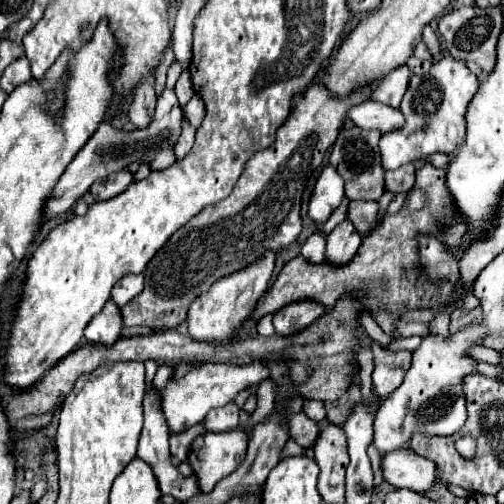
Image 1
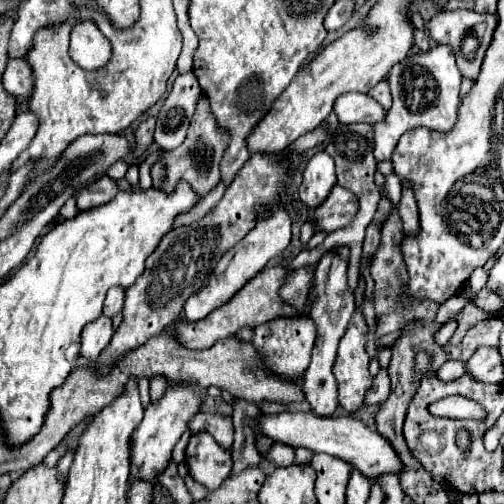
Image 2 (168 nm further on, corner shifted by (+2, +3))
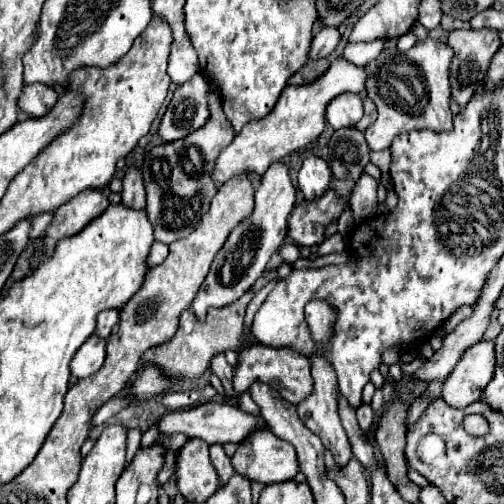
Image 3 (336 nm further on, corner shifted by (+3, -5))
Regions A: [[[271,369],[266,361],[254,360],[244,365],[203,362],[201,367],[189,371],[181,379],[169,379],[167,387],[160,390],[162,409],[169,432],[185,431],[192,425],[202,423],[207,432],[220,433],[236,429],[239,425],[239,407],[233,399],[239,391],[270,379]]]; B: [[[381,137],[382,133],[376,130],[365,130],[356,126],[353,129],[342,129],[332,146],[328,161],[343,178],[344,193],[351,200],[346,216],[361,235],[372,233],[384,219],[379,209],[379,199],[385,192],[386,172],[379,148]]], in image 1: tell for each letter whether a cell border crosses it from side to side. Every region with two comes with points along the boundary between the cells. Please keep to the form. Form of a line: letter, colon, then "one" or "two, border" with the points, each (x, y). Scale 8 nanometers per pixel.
A: two, border (232, 401), (230, 400), (221, 406), (215, 406), (204, 417), (202, 422)
B: two, border (351, 200), (365, 200), (378, 200)

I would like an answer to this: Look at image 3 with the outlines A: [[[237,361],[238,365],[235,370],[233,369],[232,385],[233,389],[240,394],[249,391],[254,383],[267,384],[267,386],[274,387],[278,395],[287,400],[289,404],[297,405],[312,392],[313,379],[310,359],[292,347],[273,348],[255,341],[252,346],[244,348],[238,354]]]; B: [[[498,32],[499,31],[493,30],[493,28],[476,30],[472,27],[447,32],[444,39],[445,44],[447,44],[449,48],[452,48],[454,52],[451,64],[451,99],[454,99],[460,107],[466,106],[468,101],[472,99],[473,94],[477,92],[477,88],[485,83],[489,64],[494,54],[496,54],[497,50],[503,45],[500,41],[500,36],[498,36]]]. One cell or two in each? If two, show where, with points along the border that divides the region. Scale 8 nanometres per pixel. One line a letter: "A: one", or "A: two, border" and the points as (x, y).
A: one
B: one

